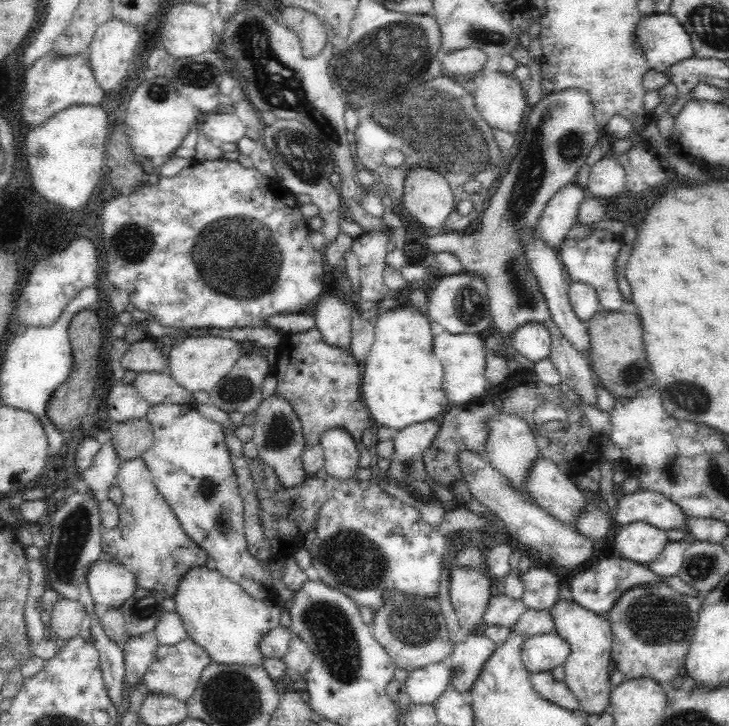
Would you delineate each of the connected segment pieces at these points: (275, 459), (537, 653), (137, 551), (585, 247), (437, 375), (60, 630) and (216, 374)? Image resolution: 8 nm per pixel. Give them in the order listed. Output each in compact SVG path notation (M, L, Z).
M274 392L261 402L254 419L253 442L258 448L258 458L262 458L274 469L284 488L298 487L308 475L304 471L302 456L305 450L304 434L300 418L290 401Z
M555 632L528 637L522 644L521 659L529 673L551 671L563 665L571 646Z
M141 457L123 462L115 477L115 484L124 493L119 505L120 518L115 526L119 533L102 534L102 555L134 574L136 586L157 590L166 598L173 597L184 574L195 567L206 567L209 555L186 535L172 507L153 484Z
M596 229L583 239L565 239L558 250L558 258L570 275L571 282L584 282L596 289L602 309L616 311L622 308L624 297L618 290L616 281L616 258L622 248L622 234L605 229Z
M411 303L388 309L374 322L375 338L361 373L361 399L375 427L382 426L398 432L408 426L437 419L451 406L443 389L443 364L433 353L433 336L430 321Z
M59 597L51 612L50 630L54 637L70 641L87 624L87 612L77 600Z
M190 335L184 342L172 346L168 356L168 374L188 392L209 393L232 370L242 353L240 341L213 335Z

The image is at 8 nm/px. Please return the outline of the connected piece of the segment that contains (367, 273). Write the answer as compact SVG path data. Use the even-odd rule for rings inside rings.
M369 230L355 237L351 244L350 249L359 260L360 298L356 305L361 311L370 310L389 291L383 279L383 271L388 254L386 244L390 241L388 233Z

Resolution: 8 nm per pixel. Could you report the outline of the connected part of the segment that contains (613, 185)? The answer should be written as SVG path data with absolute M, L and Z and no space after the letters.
M605 156L591 167L585 189L589 196L610 198L626 190L624 184L626 184L624 167L614 157Z

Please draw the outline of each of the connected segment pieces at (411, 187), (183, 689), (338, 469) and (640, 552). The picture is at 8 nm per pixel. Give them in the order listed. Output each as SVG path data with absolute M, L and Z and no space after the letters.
M412 167L405 175L402 203L408 214L426 228L444 228L456 208L445 175L424 167Z
M190 637L174 646L159 645L154 660L147 668L143 680L148 694L160 694L162 696L174 696L187 702L196 691L196 687L202 671L211 663L210 655L198 646Z
M330 428L320 436L320 446L325 457L325 469L330 478L356 478L359 451L352 436L344 428Z
M636 521L615 530L609 546L617 556L647 565L662 553L668 542L665 530Z

